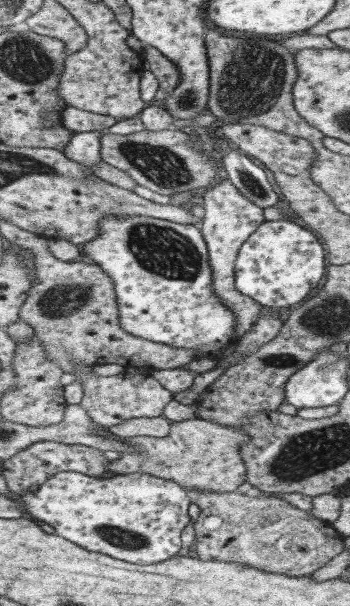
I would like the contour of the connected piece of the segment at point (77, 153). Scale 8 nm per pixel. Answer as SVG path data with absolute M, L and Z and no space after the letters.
M93 130L92 132L73 133L70 140L63 148L63 155L68 160L81 164L83 168L92 171L93 164L101 160L99 153L99 136L106 133L107 130Z

